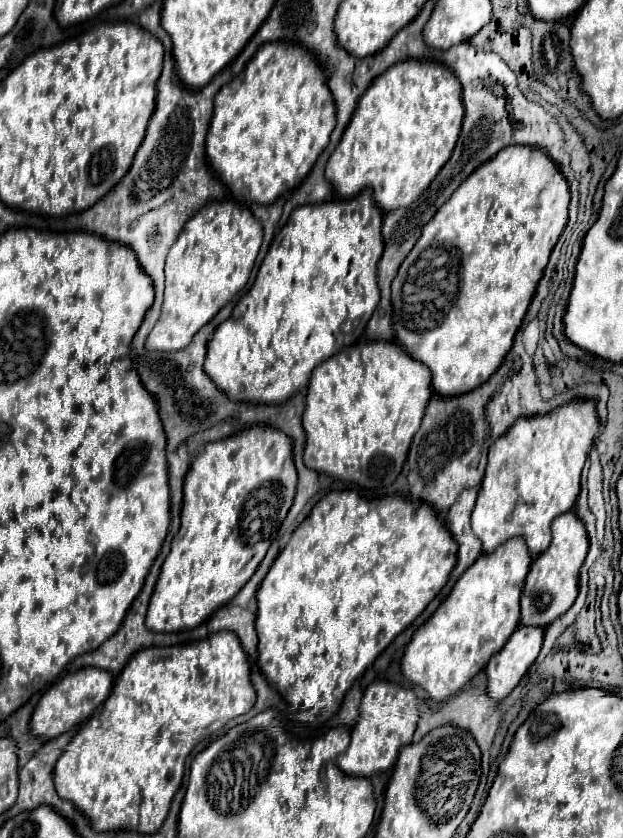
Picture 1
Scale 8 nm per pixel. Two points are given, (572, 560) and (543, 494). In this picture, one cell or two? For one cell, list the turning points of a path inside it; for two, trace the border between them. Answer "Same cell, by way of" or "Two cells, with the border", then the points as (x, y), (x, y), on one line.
Two cells, with the border (534, 557), (542, 554), (550, 546), (552, 521), (558, 515), (562, 515), (562, 513), (575, 510)

